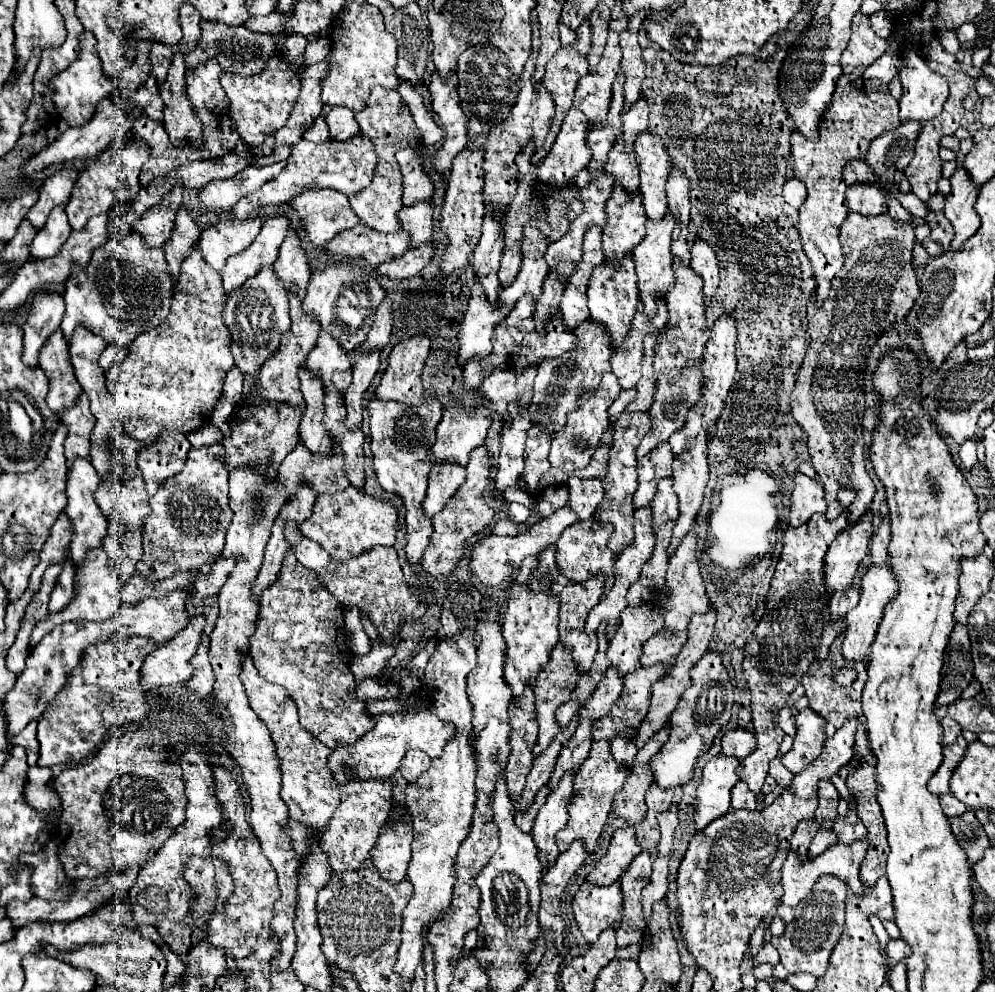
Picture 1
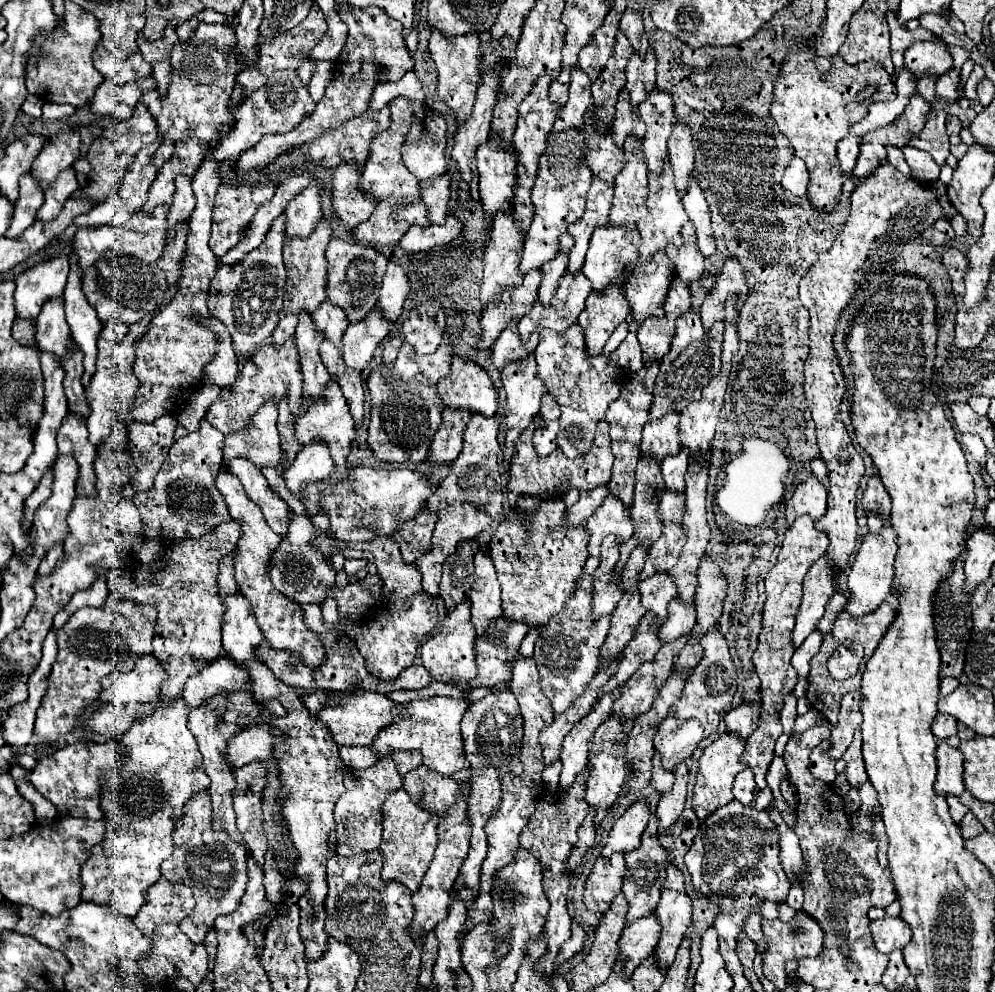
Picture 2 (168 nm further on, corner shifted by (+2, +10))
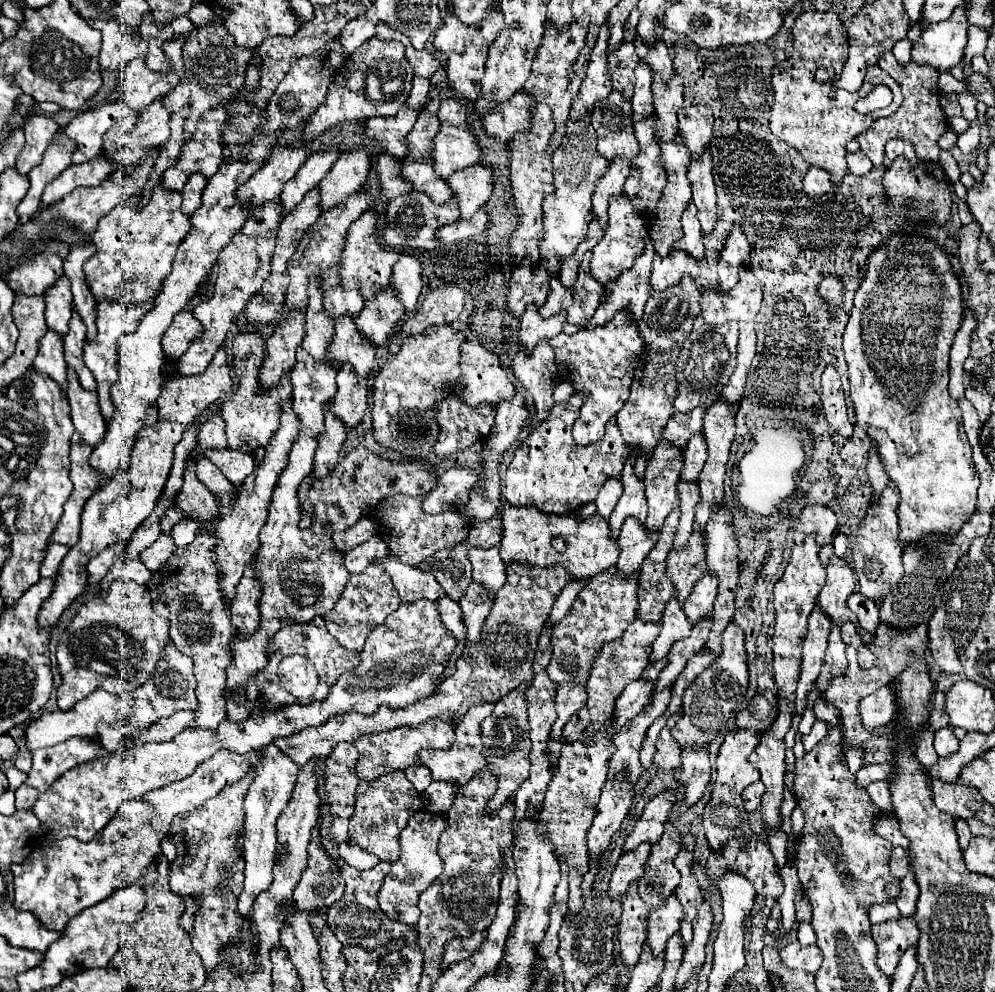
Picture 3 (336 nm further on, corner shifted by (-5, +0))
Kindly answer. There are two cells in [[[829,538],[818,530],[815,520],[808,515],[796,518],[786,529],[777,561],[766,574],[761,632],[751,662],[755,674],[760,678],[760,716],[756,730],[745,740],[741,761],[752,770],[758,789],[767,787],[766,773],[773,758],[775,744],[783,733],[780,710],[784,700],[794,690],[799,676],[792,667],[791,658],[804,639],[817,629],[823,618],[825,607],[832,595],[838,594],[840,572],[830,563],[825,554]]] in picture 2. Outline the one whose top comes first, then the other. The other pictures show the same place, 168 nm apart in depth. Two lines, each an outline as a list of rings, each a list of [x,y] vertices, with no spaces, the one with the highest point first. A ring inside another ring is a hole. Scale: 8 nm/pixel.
[[[808,515],[800,516],[786,529],[776,564],[766,574],[766,600],[762,613],[761,632],[756,650],[751,656],[755,674],[760,678],[759,724],[745,740],[745,747],[741,754],[741,761],[745,767],[752,770],[758,789],[767,787],[765,776],[775,758],[775,744],[783,733],[779,712],[783,708],[785,698],[792,693],[799,681],[799,676],[792,667],[791,658],[797,650],[792,642],[792,633],[796,614],[799,613],[802,602],[803,581],[813,562],[825,554],[828,545],[828,534],[816,528],[815,520]]]
[[[823,554],[819,560],[813,562],[812,567],[806,573],[803,581],[803,595],[802,602],[800,603],[799,613],[796,614],[796,623],[792,633],[792,642],[794,647],[799,649],[804,639],[817,629],[818,623],[823,618],[825,607],[832,595],[838,594],[838,580],[840,572],[833,567],[826,554]]]

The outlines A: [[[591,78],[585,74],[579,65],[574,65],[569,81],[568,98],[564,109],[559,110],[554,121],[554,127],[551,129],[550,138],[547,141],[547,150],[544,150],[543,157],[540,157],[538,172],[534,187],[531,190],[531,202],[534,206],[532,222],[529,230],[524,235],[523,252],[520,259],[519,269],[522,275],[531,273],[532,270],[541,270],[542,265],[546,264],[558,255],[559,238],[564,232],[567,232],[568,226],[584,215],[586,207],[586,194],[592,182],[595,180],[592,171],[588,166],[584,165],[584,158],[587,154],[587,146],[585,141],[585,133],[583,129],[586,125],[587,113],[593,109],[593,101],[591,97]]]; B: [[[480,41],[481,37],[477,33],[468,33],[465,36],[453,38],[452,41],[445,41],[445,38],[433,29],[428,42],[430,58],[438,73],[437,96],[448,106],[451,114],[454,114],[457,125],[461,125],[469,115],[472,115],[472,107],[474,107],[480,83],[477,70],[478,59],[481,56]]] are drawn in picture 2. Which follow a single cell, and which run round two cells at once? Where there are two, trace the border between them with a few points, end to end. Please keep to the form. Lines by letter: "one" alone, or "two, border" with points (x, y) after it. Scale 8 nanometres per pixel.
A: two, border (582, 131), (571, 128), (560, 131), (552, 136)
B: one

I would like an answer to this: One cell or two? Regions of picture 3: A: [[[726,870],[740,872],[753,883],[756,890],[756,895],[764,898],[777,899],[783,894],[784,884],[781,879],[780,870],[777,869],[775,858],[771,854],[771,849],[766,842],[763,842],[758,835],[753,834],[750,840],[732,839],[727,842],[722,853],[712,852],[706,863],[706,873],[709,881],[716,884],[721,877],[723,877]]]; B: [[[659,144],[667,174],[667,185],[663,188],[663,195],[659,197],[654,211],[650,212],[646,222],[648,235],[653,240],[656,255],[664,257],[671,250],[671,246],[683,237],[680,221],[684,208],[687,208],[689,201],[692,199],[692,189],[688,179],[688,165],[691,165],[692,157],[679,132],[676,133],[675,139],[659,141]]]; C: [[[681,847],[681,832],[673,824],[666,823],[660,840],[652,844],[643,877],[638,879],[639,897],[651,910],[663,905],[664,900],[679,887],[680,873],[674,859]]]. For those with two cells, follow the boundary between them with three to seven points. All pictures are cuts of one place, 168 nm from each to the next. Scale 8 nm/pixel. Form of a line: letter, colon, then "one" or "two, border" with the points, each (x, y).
A: one
B: one
C: one

